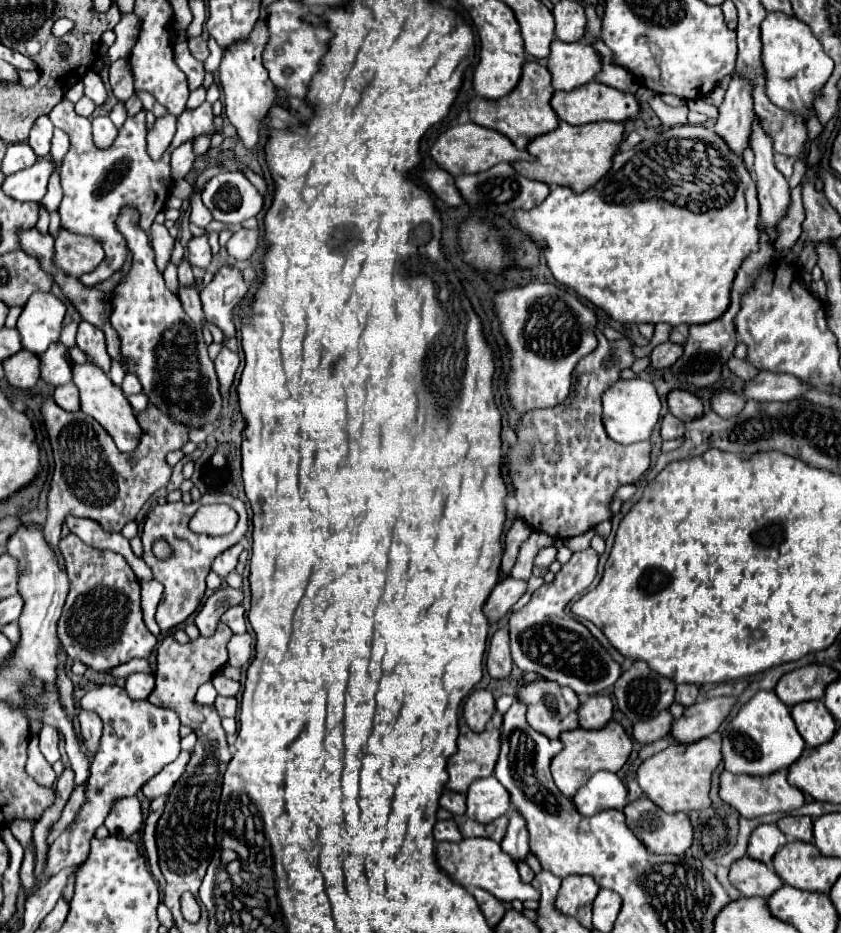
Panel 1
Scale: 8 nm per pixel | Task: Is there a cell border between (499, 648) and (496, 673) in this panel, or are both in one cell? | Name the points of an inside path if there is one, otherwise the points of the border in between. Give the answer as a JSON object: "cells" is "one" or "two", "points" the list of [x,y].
{"cells":"one","points":[[492,665]]}

